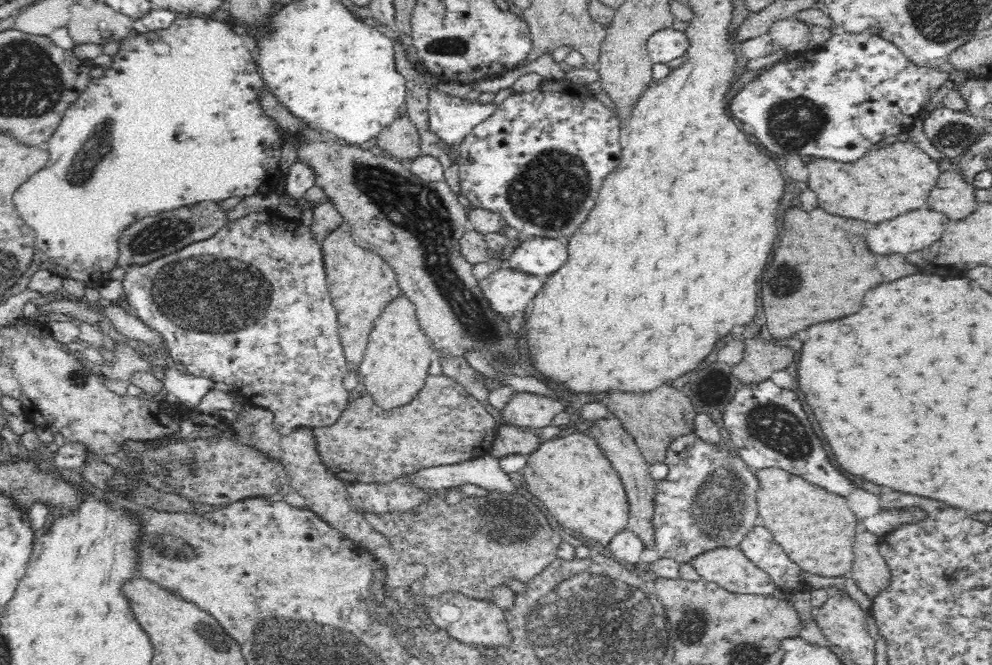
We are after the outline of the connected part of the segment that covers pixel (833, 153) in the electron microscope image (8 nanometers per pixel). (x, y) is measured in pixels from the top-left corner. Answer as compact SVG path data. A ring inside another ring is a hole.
M843 31L831 34L830 39L824 43L824 46L816 51L815 54L810 54L809 50L801 51L798 54L791 55L790 60L779 65L774 65L768 70L754 79L752 82L743 86L739 93L735 94L732 101L732 114L738 116L746 126L750 126L748 130L758 136L758 140L762 142L762 146L766 146L770 152L778 152L784 154L786 150L796 150L798 154L810 154L814 158L834 158L834 160L842 160L842 162L850 162L860 158L864 152L868 152L873 144L884 140L887 136L894 136L904 131L904 128L910 128L914 122L912 118L916 118L916 114L929 105L930 98L934 96L936 90L940 90L942 86L950 85L953 77L948 72L938 70L934 66L918 66L917 63L912 62L906 55L888 39L881 38L880 35L870 34L867 31L860 33L845 33Z

